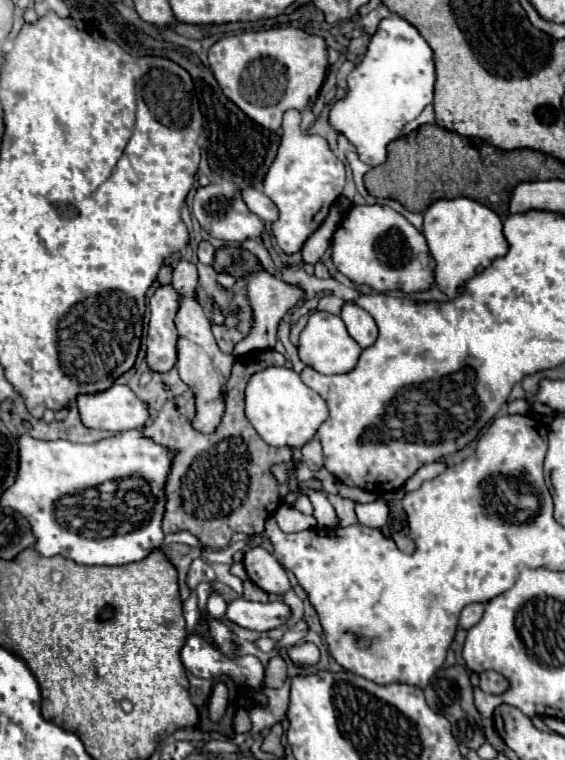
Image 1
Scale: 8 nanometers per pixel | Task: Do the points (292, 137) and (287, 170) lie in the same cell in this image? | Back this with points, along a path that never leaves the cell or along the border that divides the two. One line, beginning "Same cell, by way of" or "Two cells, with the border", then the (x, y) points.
Same cell, by way of (299, 167)

